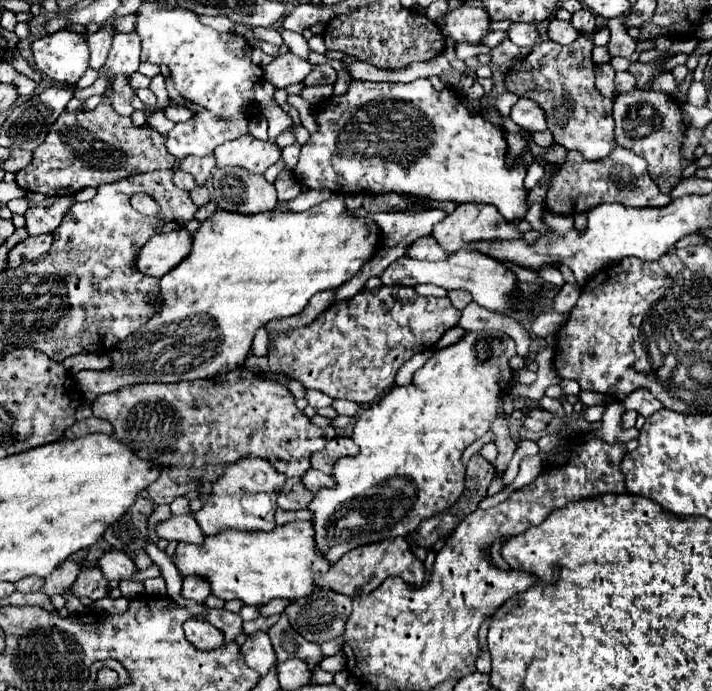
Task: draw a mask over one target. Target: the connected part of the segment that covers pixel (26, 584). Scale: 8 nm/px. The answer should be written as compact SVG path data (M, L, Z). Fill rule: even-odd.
M28 576L28 578L20 580L20 582L16 582L14 586L16 586L16 590L18 590L18 592L36 592L36 590L40 590L40 588L42 588L42 584L44 584L44 578Z

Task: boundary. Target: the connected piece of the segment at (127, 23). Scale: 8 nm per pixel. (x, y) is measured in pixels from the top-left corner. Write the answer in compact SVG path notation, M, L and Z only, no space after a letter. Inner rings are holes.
M134 14L128 16L120 16L114 20L112 26L112 34L120 34L120 32L132 32L134 30Z

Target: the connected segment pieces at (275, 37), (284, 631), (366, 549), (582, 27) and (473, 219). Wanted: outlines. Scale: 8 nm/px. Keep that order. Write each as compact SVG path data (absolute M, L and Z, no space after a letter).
M256 28L254 30L254 36L262 38L262 40L272 40L272 44L276 44L276 46L282 46L284 44L282 36L276 30L272 30L272 28Z
M286 612L280 614L280 620L272 626L268 636L272 640L278 662L284 662L288 658L300 658L306 664L310 664L310 668L314 668L314 664L318 664L324 658L318 644L310 644L308 640L298 636L298 632L290 626Z
M388 538L382 542L362 544L362 546L354 548L352 552L346 552L336 564L332 564L332 568L326 574L320 576L318 584L320 584L320 588L332 588L334 592L354 598L354 596L376 590L386 580L386 576L400 576L400 578L404 578L404 582L414 584L414 586L420 586L424 582L424 578L426 578L424 562L414 556L406 538Z
M582 8L580 12L572 14L572 24L574 28L578 28L580 32L590 32L596 28L596 16L594 12L590 12L588 8Z
M464 202L458 204L456 210L452 214L448 214L442 222L438 222L434 226L432 232L434 240L448 252L458 252L462 250L464 244L474 242L474 240L496 240L496 238L516 238L522 236L514 224L510 224L508 220L504 220L498 212L498 208L494 204L474 204L474 202Z

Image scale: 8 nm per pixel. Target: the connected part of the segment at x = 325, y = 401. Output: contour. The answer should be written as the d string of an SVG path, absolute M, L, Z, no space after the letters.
M306 390L306 400L310 406L314 408L324 408L324 406L332 406L332 398L326 396L324 392L316 392L316 390Z

